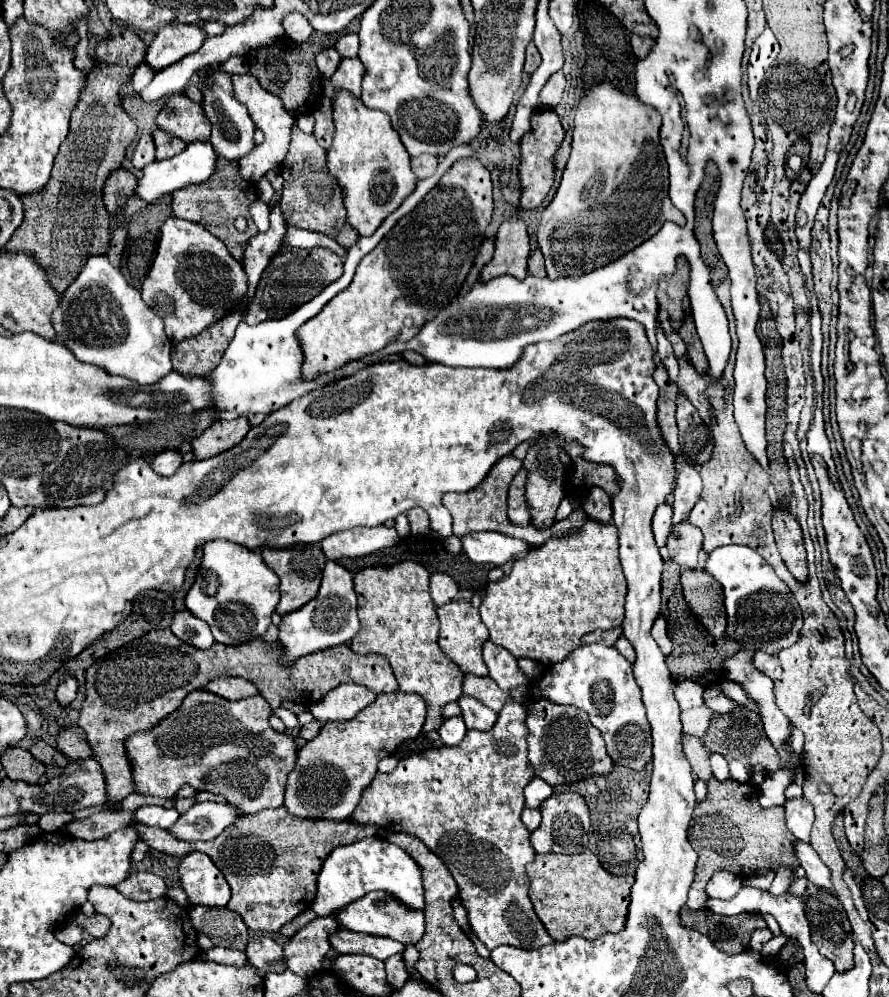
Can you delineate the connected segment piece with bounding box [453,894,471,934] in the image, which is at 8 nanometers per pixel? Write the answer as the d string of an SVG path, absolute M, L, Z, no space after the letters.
M459 894L453 896L453 916L455 916L455 922L459 924L459 928L465 934L471 934L471 926L469 926L469 920L467 920L467 910L465 910L463 900L459 898Z

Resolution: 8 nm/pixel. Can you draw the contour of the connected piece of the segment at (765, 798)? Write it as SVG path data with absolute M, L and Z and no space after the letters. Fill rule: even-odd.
M789 770L785 772L775 772L775 774L767 774L763 784L761 784L761 796L759 802L767 808L767 806L775 806L775 804L785 804L785 788L793 782L793 774Z

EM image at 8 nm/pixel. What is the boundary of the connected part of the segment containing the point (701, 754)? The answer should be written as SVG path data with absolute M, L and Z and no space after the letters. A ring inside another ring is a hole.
M683 734L683 752L695 772L697 778L709 780L711 778L711 766L709 766L709 752L703 746L701 738Z

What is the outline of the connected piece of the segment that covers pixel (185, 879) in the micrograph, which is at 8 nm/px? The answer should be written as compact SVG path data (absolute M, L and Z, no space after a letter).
M193 852L183 858L183 862L179 864L179 876L189 906L227 906L231 898L229 884L225 876L219 872L219 868L215 868L207 856L201 856L201 852Z

